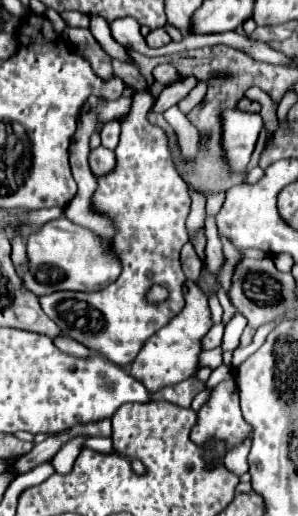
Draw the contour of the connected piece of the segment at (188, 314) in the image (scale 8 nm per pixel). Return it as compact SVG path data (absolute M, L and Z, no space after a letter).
M187 280L183 286L183 294L185 294L185 308L167 326L163 326L143 344L143 350L139 352L139 356L135 358L135 362L129 368L131 376L141 380L147 386L147 390L151 390L151 392L157 392L169 384L177 384L197 372L199 354L203 352L201 338L213 326L205 292L195 282Z

